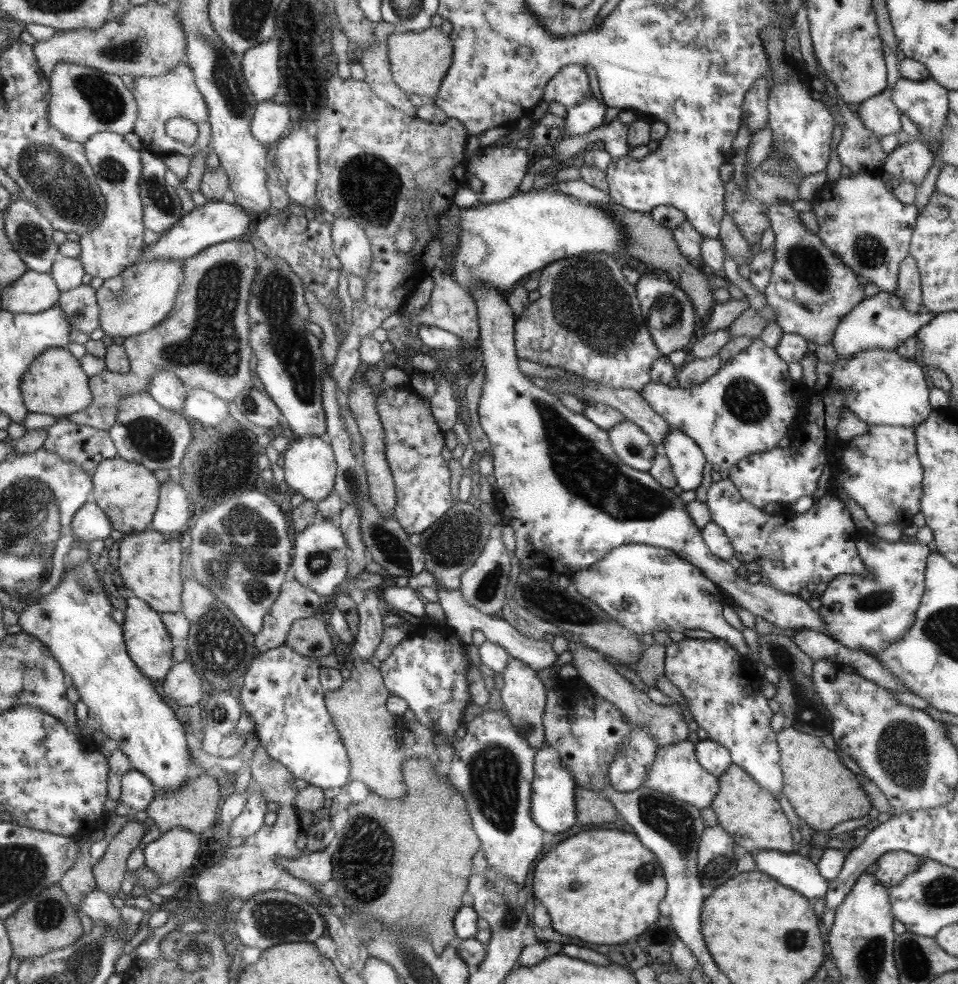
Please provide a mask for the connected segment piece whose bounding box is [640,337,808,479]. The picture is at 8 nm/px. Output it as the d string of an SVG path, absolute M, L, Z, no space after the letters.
M756 337L746 350L740 351L722 367L717 368L714 376L703 384L693 388L670 388L668 385L650 382L640 390L640 394L656 413L667 419L671 428L678 427L691 435L703 447L708 462L719 466L721 478L728 479L732 468L743 458L778 447L778 442L784 438L788 426L794 422L798 400L802 400L802 396L808 394L808 391L800 381L792 380L788 376L788 364L778 356L778 352L763 339Z

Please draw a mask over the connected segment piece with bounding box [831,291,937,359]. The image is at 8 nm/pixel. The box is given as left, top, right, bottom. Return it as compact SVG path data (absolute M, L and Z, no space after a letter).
M880 291L874 296L866 297L840 320L831 343L840 359L852 359L856 354L868 349L896 351L905 340L911 336L917 336L919 330L936 315L924 309L918 314L912 314L898 295Z

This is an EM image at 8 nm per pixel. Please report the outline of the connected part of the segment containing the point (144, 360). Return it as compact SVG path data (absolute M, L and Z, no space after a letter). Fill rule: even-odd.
M242 239L216 244L184 261L183 269L184 282L180 284L175 308L166 320L146 333L125 338L123 345L130 370L126 374L106 370L91 378L95 401L90 408L66 416L69 420L111 431L119 421L124 397L148 392L152 379L160 371L170 371L188 388L206 390L226 402L254 388L248 366L253 347L248 342L251 338L248 338L246 308L250 306L248 300L252 298L259 274L256 248L249 240ZM232 314L234 336L228 330Z

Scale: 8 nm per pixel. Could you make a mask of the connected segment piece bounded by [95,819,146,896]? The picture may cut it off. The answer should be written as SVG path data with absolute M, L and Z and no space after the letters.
M128 821L122 831L113 839L107 852L95 866L98 888L116 896L122 890L127 874L127 860L134 850L142 845L146 827L142 821Z

